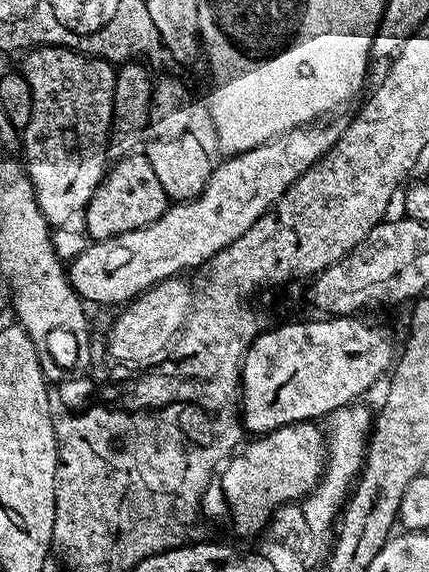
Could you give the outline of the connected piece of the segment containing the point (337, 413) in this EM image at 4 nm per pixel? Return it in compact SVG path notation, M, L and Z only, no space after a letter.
M361 402L346 404L344 408L336 408L327 417L327 463L321 478L321 483L304 497L303 507L307 523L313 535L321 538L329 527L334 527L339 513L347 500L347 493L360 473L367 451L367 433L371 428L371 412L364 408Z

